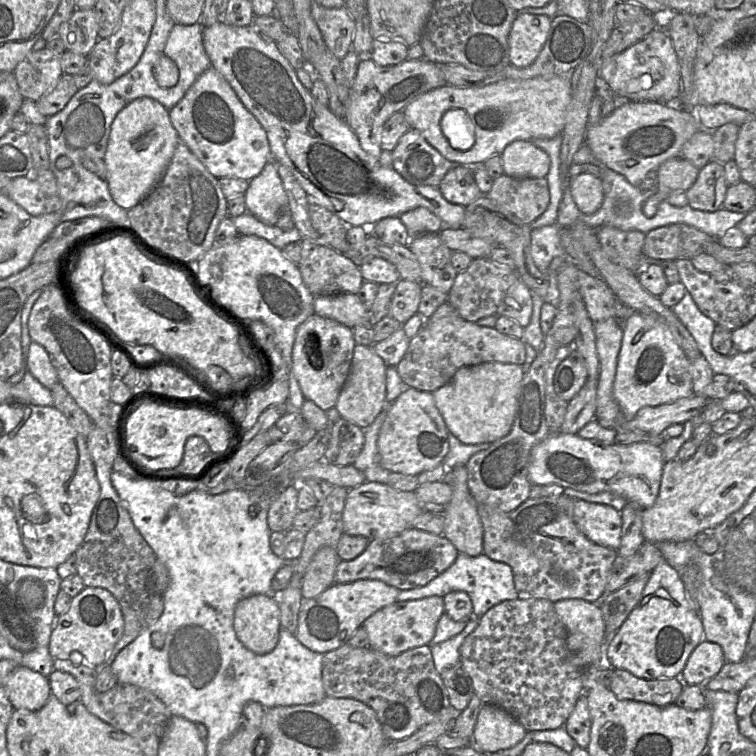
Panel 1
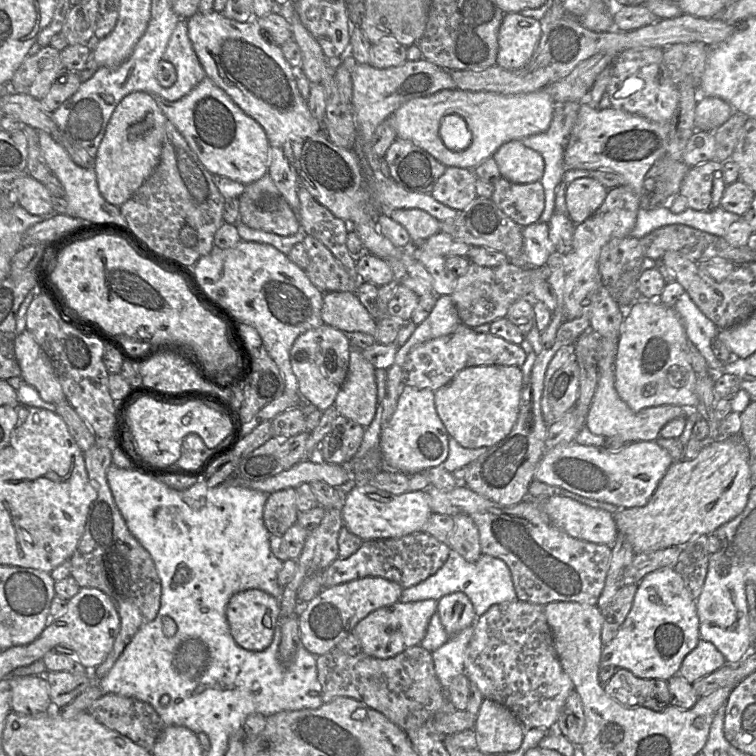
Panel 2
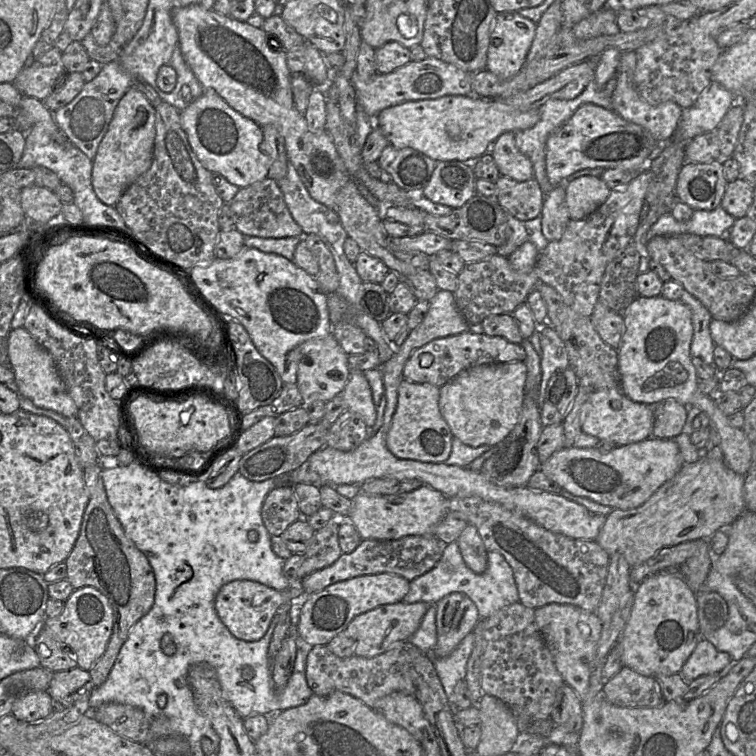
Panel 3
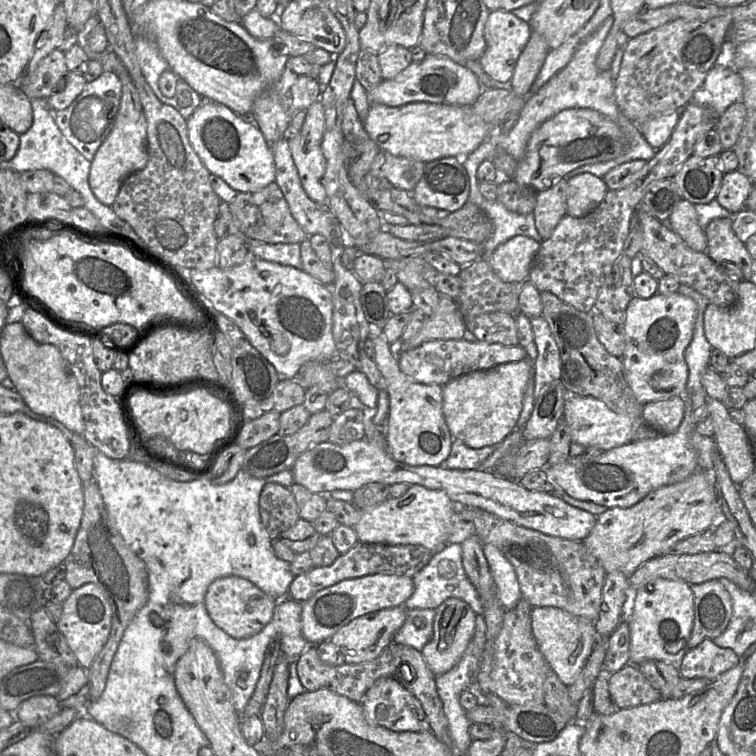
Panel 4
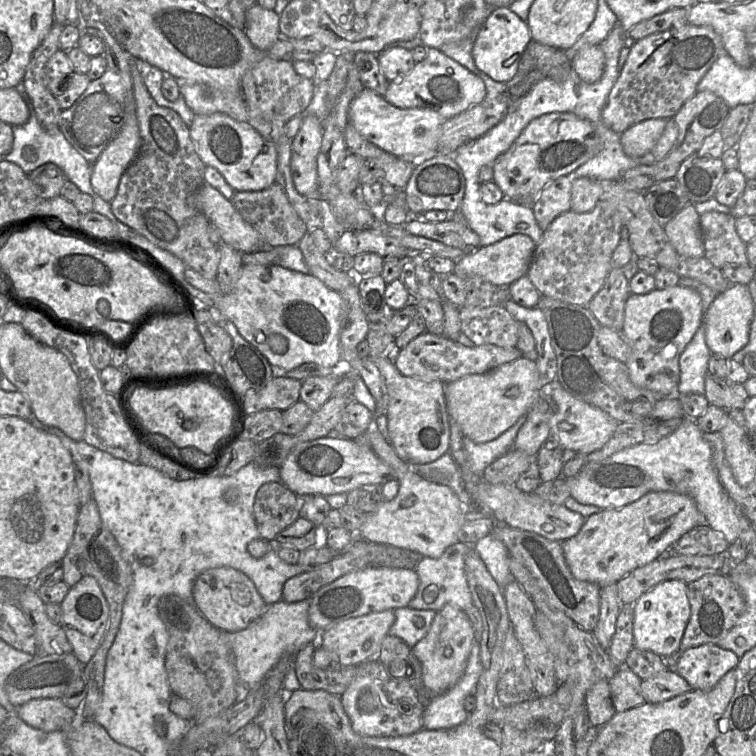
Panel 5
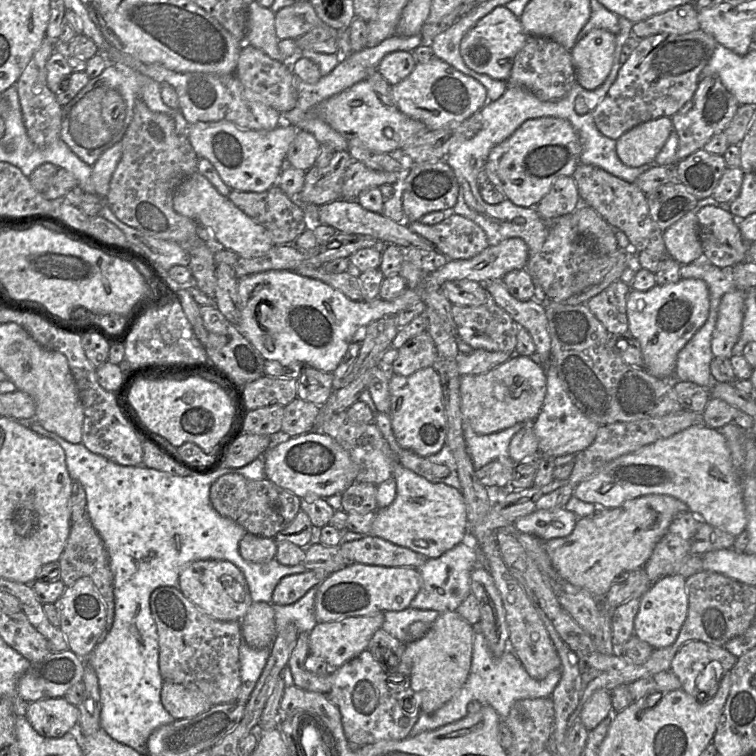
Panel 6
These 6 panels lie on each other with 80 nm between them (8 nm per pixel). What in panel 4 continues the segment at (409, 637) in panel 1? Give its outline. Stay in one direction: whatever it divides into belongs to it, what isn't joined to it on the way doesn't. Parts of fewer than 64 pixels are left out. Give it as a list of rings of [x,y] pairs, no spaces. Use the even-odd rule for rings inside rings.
[[[403,605],[359,616],[341,627],[329,640],[341,649],[347,664],[373,660],[394,642],[394,635],[405,622],[406,611]]]

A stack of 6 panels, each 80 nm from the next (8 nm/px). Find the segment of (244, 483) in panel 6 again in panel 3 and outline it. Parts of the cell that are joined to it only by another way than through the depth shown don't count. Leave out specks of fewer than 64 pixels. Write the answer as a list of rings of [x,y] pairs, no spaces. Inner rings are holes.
[[[279,485],[265,497],[261,516],[271,536],[280,536],[286,528],[301,518],[291,485]]]

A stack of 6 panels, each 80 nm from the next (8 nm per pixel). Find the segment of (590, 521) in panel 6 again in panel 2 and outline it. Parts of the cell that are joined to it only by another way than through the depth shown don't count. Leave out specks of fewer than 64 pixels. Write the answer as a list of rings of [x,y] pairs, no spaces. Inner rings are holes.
[[[730,436],[707,443],[692,460],[674,461],[645,506],[622,508],[614,515],[618,533],[626,536],[634,554],[682,547],[693,538],[712,534],[718,527],[742,513],[747,505],[752,490],[749,457],[743,439],[740,436]]]

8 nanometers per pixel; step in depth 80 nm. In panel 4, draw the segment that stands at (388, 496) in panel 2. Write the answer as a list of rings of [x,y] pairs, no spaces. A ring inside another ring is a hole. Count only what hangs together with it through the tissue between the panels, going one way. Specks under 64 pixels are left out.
[[[411,484],[403,495],[389,497],[371,508],[361,510],[360,520],[353,528],[358,541],[391,545],[417,544],[436,553],[449,544],[447,536],[457,507],[444,491]]]

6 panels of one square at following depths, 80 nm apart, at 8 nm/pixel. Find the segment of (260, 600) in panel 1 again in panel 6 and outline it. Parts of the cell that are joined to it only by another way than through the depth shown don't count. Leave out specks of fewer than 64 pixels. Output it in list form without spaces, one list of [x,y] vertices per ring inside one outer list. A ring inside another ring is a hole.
[[[197,560],[187,564],[180,572],[178,588],[201,611],[219,621],[241,622],[253,603],[243,573],[226,560]]]

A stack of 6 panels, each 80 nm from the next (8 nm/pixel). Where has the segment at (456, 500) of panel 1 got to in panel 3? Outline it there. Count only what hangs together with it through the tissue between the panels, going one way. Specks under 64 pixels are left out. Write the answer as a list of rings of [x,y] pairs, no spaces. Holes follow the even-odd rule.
[[[468,524],[456,543],[466,565],[476,574],[483,573],[488,564],[487,551],[476,527]]]

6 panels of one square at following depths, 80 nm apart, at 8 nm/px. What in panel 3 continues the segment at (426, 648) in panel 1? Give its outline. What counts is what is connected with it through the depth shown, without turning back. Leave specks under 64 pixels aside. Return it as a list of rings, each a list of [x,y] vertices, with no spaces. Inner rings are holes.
[[[408,641],[398,642],[373,658],[350,656],[340,658],[327,646],[312,646],[306,659],[306,680],[313,693],[327,696],[334,691],[347,693],[374,708],[377,700],[393,693],[415,695],[417,673],[414,660],[423,652]]]

